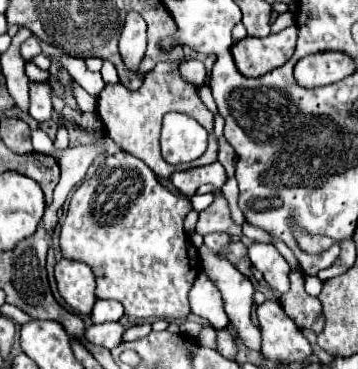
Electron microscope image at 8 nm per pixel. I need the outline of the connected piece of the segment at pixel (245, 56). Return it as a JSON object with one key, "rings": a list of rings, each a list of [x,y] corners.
{"rings":[[[287,27],[281,33],[267,37],[245,37],[231,47],[235,67],[245,77],[261,77],[271,69],[285,65],[297,41],[297,27]]]}

